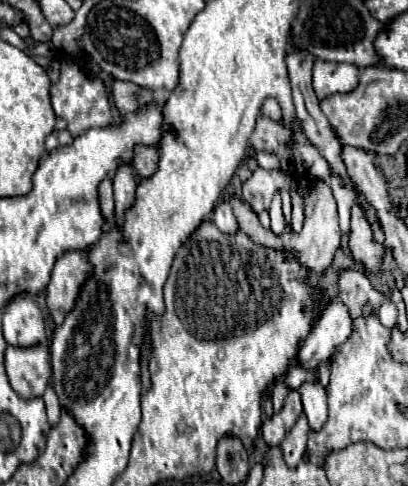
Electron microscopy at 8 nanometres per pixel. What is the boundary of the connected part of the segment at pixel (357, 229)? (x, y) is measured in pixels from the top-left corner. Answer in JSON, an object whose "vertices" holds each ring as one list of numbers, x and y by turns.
{"vertices":[[355,205,351,209,351,237,349,237,349,247,353,253,355,261,361,261,365,269,377,271,383,261,383,249,373,241,371,235,371,225,365,215,365,211]]}

